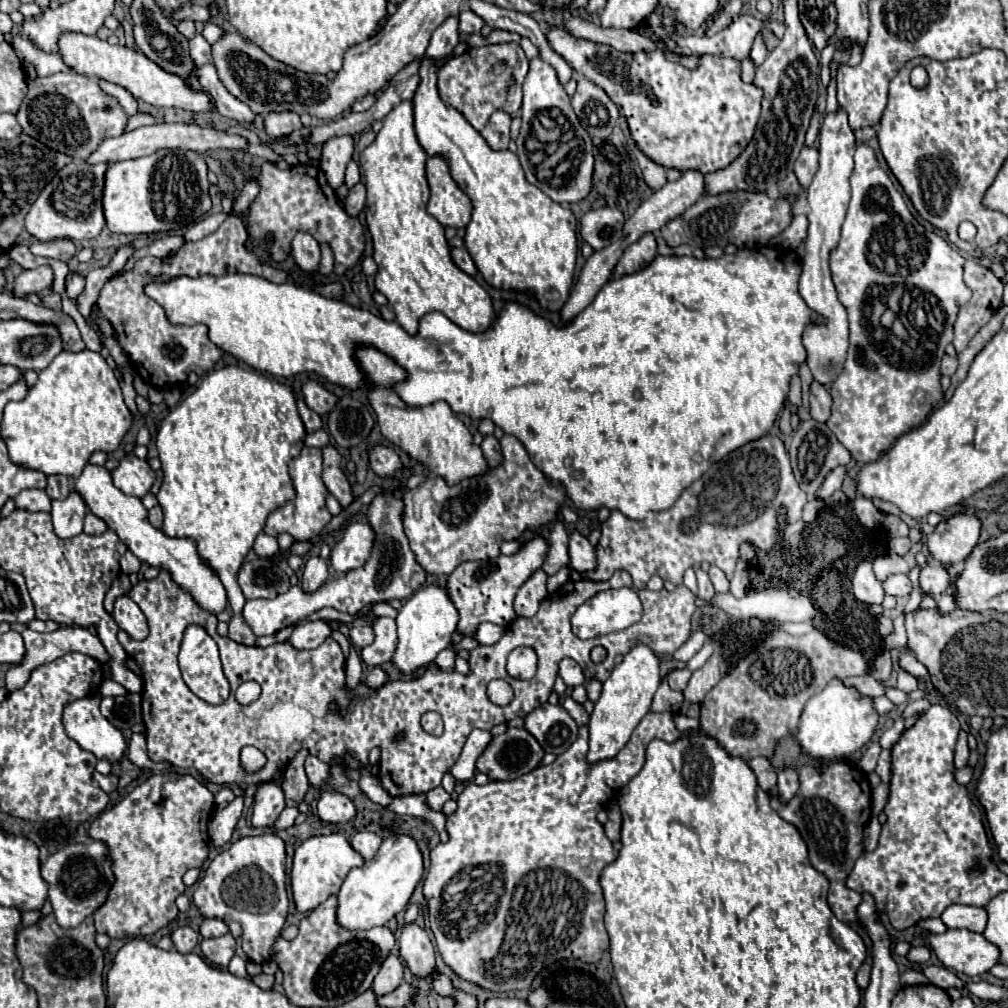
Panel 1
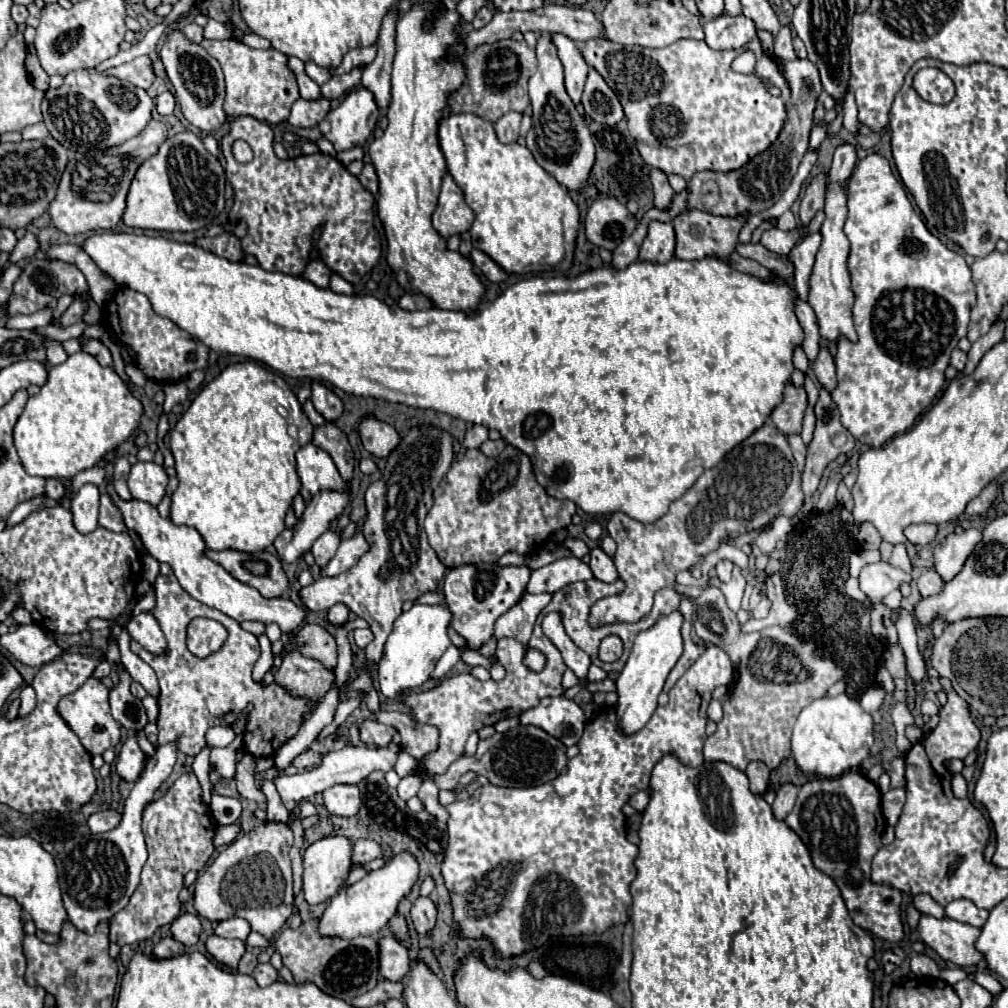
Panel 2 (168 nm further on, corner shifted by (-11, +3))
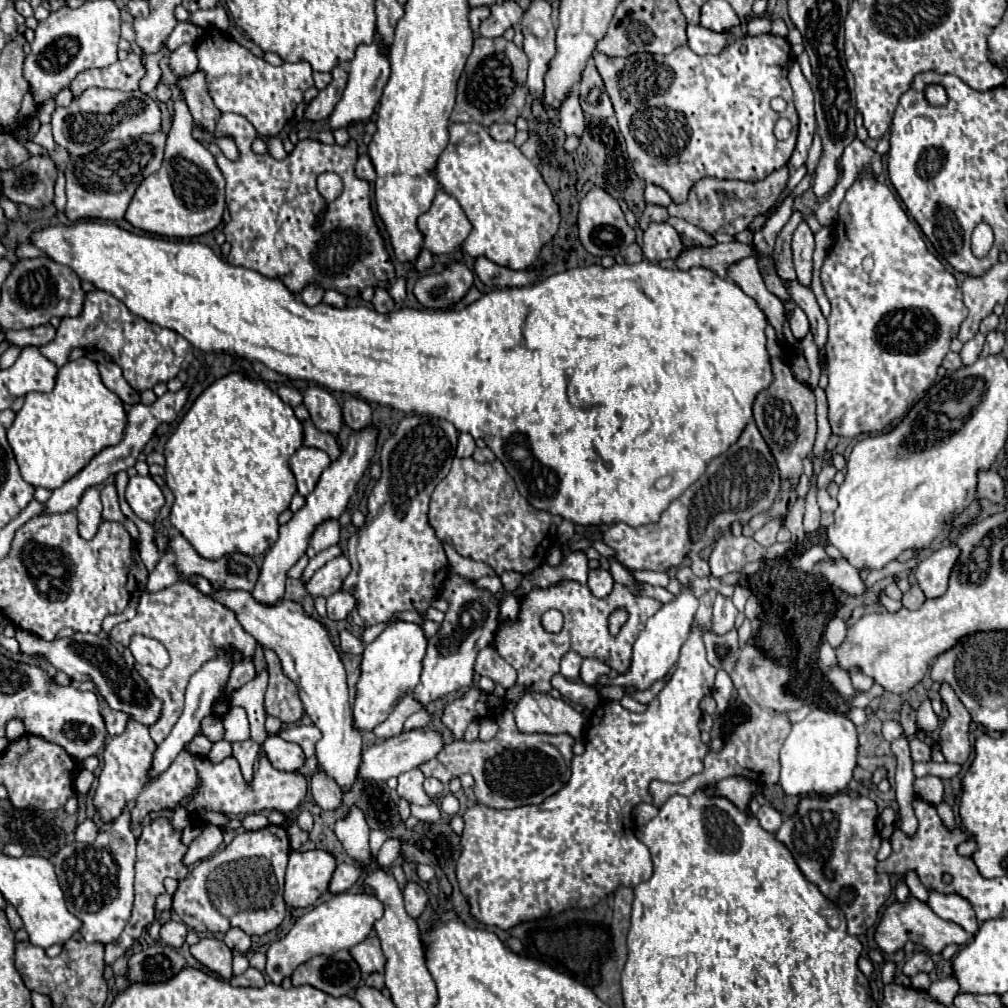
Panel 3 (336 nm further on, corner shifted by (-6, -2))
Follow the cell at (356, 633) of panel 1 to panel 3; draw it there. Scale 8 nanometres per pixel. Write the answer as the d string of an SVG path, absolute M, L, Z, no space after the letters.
M340 632L340 646L346 654L362 654L364 652L364 644L360 642L360 638L352 636L350 632Z

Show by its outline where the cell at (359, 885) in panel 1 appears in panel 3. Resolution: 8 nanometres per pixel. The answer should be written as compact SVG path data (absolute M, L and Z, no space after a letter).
M342 892L332 896L328 902L314 906L310 912L306 912L298 922L292 926L292 930L270 944L266 956L266 974L274 984L280 984L284 976L290 976L294 968L306 960L310 960L316 954L334 954L338 950L350 950L358 942L362 942L374 928L374 922L380 920L384 914L384 904L370 892Z

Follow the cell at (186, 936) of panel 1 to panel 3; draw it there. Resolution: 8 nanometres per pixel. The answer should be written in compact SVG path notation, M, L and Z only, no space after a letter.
M166 922L160 930L160 940L172 948L180 948L184 942L186 942L186 934L188 934L188 928L184 922Z

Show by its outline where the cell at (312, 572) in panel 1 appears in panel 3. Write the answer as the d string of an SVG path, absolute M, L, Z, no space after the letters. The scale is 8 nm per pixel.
M328 520L328 522L320 524L316 528L316 532L312 534L312 538L310 538L310 546L308 546L308 552L306 554L310 558L316 556L318 552L322 552L328 546L336 544L338 542L338 536L340 536L340 524L336 520Z

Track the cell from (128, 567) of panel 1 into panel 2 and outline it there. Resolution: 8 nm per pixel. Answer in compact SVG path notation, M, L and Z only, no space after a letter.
M103 491L101 493L101 509L99 509L99 525L109 529L113 532L127 532L132 538L133 542L138 538L134 531L127 529L123 515L119 511L119 507L113 503L113 499Z

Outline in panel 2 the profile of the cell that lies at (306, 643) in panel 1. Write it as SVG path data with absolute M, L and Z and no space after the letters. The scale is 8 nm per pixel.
M337 603L335 607L329 609L329 623L333 623L335 627L347 623L347 617L349 617L349 609L343 603Z

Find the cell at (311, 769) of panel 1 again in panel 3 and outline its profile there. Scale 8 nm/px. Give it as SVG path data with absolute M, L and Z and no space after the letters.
M278 734L268 736L262 748L266 750L272 766L282 772L298 772L306 762L302 748L298 744L282 740Z

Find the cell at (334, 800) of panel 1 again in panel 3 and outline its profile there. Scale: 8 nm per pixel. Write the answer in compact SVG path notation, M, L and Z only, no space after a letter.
M322 768L316 774L312 774L310 792L322 810L338 810L342 806L344 800L342 788L330 776L326 776Z

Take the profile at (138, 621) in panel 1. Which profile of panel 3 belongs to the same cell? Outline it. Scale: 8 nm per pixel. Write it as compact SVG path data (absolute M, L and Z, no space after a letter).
M134 634L128 648L130 648L130 652L138 664L150 664L154 668L164 668L170 662L166 648L154 638Z

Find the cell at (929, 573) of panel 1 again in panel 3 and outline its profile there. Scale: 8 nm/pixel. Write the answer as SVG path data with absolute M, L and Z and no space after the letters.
M912 586L912 588L904 594L902 604L904 604L906 608L914 610L914 608L920 608L920 606L924 604L924 600L926 600L926 596L924 596L924 592L920 590L920 586Z

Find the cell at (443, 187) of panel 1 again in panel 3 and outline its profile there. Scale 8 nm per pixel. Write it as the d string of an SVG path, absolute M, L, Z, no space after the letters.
M440 188L430 210L418 218L418 228L424 234L424 248L440 256L458 250L470 234L472 224L460 204Z

